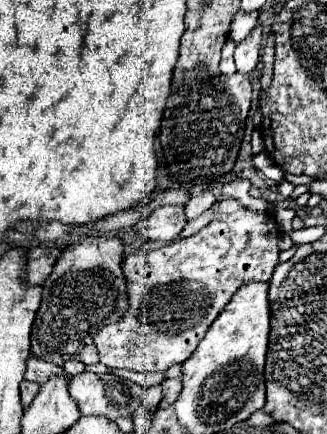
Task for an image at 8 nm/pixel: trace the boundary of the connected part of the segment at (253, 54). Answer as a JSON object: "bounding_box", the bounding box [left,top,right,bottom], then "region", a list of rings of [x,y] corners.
{"bounding_box":[235,22,261,74],"region":[[[257,22],[251,34],[237,44],[237,50],[235,50],[237,72],[249,74],[251,70],[255,70],[259,60],[259,48],[261,48],[261,22]]]}

